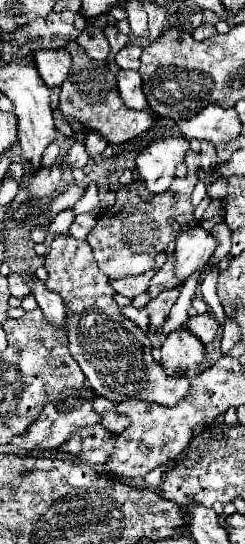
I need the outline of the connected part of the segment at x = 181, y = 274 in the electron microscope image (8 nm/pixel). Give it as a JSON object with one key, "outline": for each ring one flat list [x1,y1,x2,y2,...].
{"outline":[[202,226,182,232,176,238,176,248,174,248,174,258,176,258,174,276,184,282,186,278,190,278,194,272,202,270,208,264,214,250,216,250,216,240]]}

